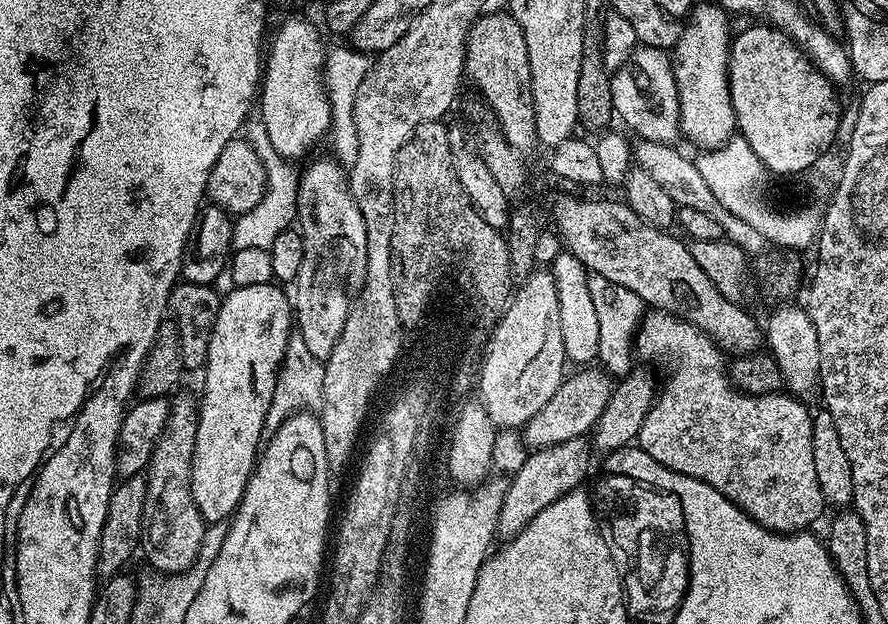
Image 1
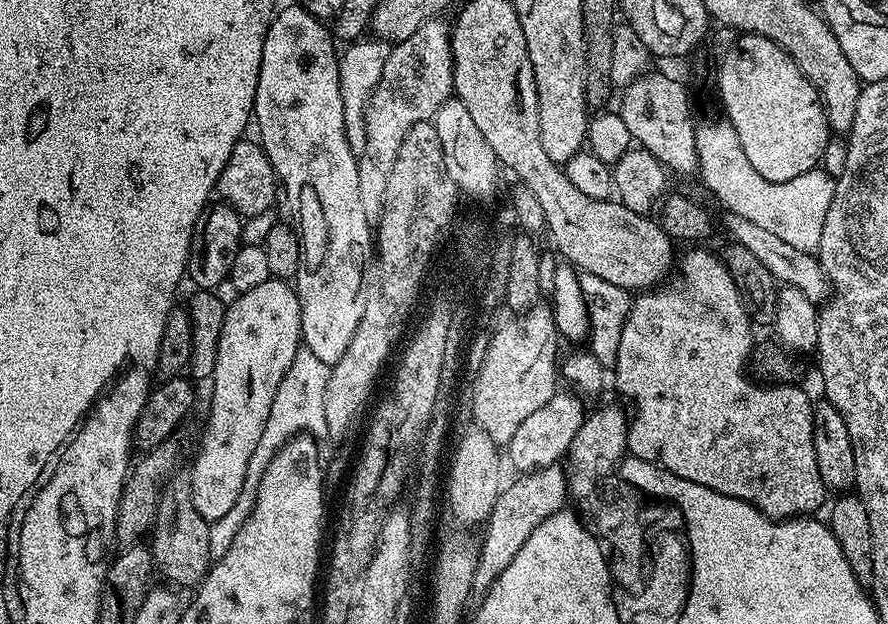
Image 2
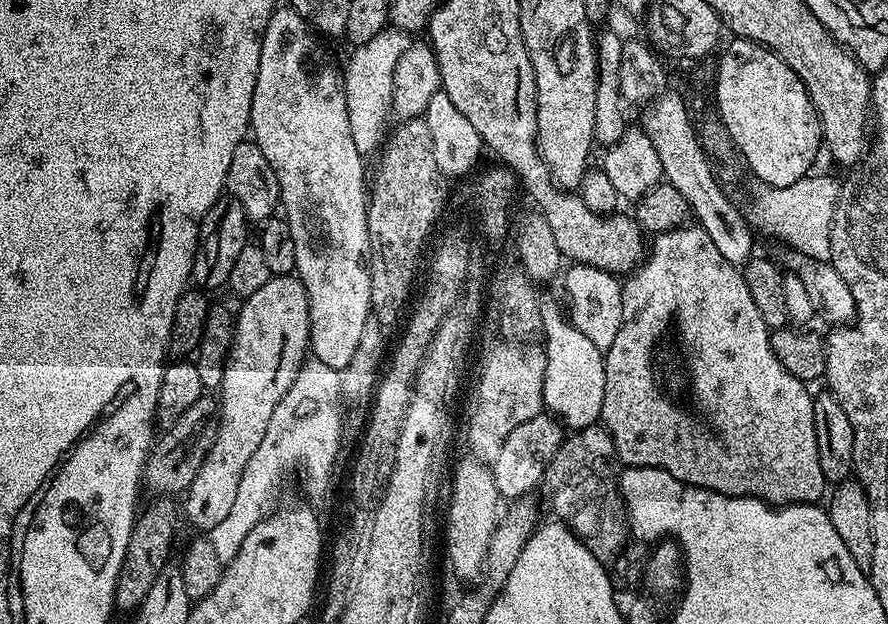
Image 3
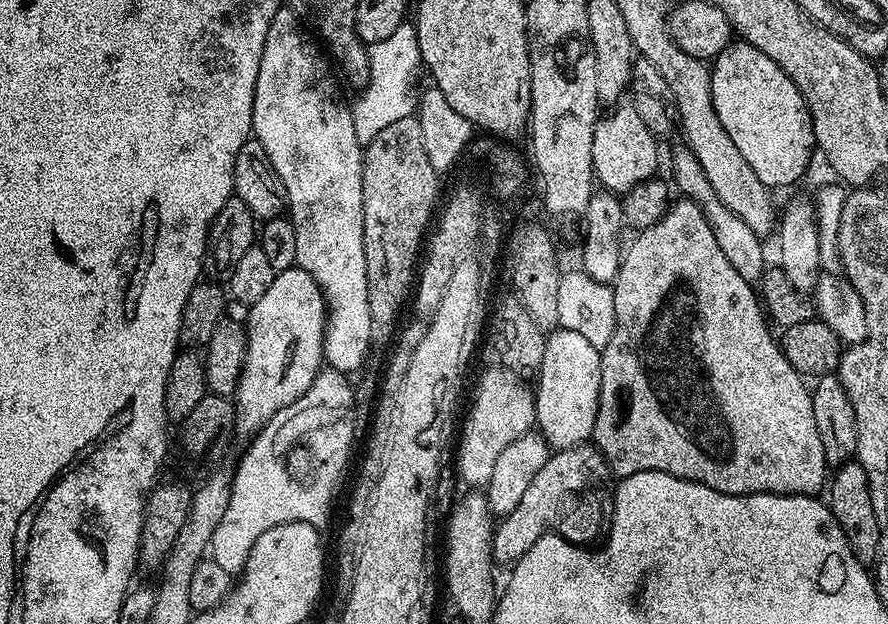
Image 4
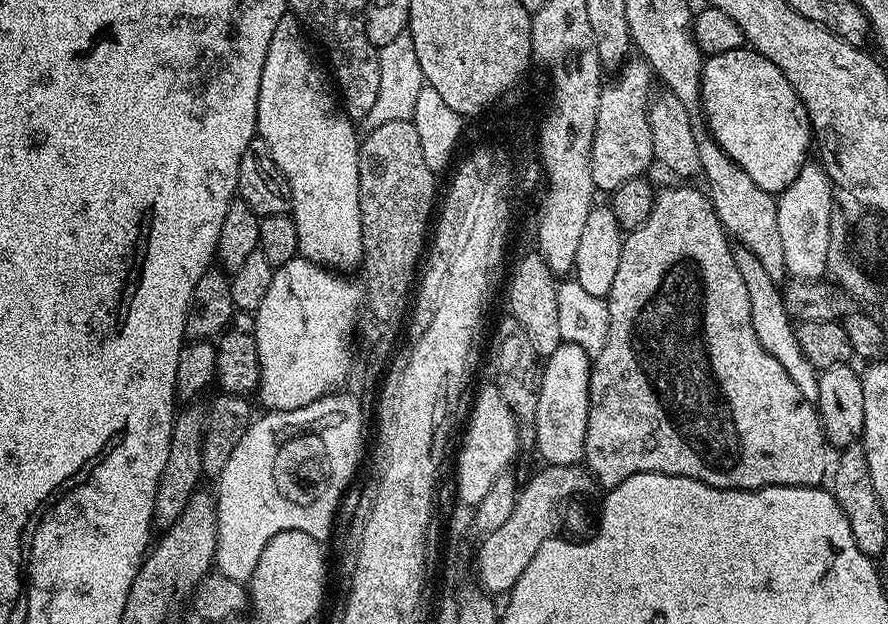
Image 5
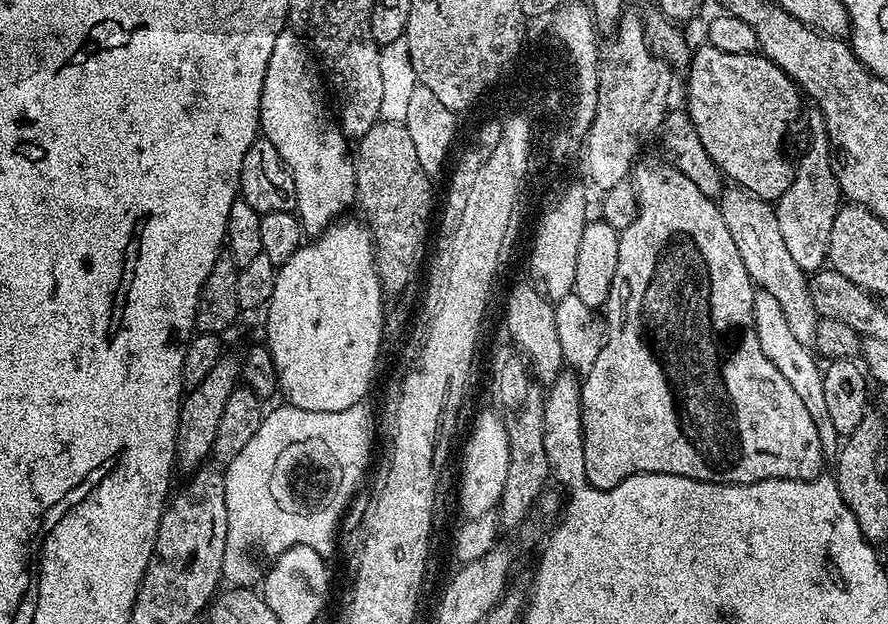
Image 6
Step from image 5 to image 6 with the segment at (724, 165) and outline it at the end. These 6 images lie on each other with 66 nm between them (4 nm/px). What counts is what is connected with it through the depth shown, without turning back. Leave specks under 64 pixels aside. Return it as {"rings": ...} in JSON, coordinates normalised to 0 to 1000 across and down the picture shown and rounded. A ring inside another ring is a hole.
{"rings":[[[832,298],[816,300],[809,316],[809,325],[813,349],[827,381],[827,394],[831,394],[831,407],[836,407],[836,420],[848,457],[855,466],[865,468],[876,484],[876,490],[881,490],[881,503],[885,503],[885,516],[890,516],[894,542],[913,553],[919,543],[921,505],[910,470],[911,444],[885,401],[876,349],[873,348],[873,332]]]}

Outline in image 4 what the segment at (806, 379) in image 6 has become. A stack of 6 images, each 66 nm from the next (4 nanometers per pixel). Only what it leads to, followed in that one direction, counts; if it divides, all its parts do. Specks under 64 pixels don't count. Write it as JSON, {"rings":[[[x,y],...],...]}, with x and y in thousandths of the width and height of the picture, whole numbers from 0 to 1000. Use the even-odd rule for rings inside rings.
{"rings":[[[774,234],[767,236],[767,244],[761,244],[757,250],[757,288],[759,301],[761,293],[761,301],[766,306],[765,313],[771,321],[780,321],[791,337],[791,343],[795,343],[795,356],[800,356],[800,369],[804,369],[804,381],[809,386],[813,407],[818,407],[822,426],[827,426],[827,433],[831,433],[831,439],[836,439],[836,446],[840,446],[842,455],[855,457],[863,431],[860,397],[856,393],[859,391],[857,378],[849,375],[849,369],[845,369],[845,362],[840,362],[840,356],[836,356],[836,349],[831,349],[824,337],[818,337],[818,330],[813,330],[786,253],[782,253]]]}

